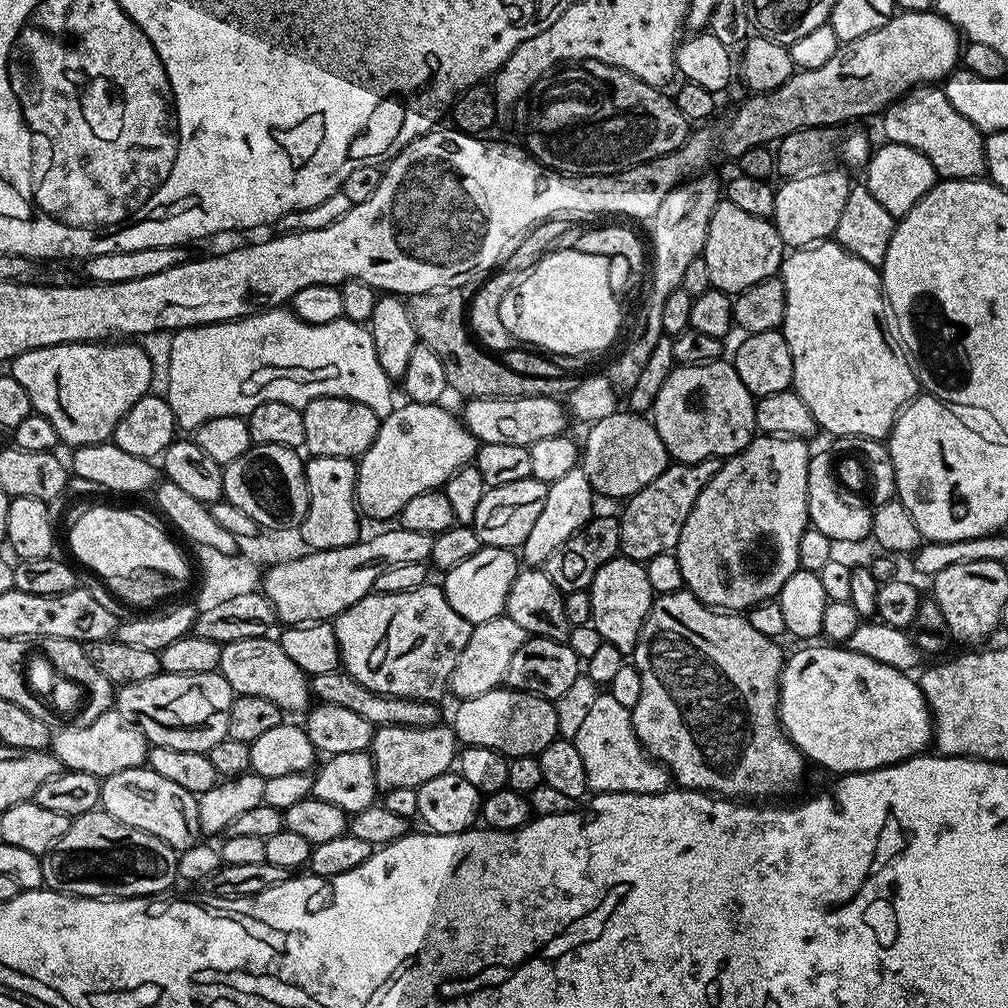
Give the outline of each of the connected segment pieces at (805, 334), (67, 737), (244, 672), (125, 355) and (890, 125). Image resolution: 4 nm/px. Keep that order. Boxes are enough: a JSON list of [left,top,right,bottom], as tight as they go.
[[778,242,921,441],[50,710,150,778],[218,636,310,713],[10,342,152,449],[882,84,987,180]]

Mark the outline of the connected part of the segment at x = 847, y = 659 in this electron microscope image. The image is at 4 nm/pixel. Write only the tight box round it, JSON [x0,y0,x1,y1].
[780,646,934,774]

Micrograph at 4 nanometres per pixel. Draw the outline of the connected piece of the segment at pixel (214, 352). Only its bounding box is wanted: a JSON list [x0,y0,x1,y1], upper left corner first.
[166,307,394,430]

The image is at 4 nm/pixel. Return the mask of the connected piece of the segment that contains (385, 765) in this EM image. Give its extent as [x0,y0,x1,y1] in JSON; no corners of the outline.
[370,723,456,793]

